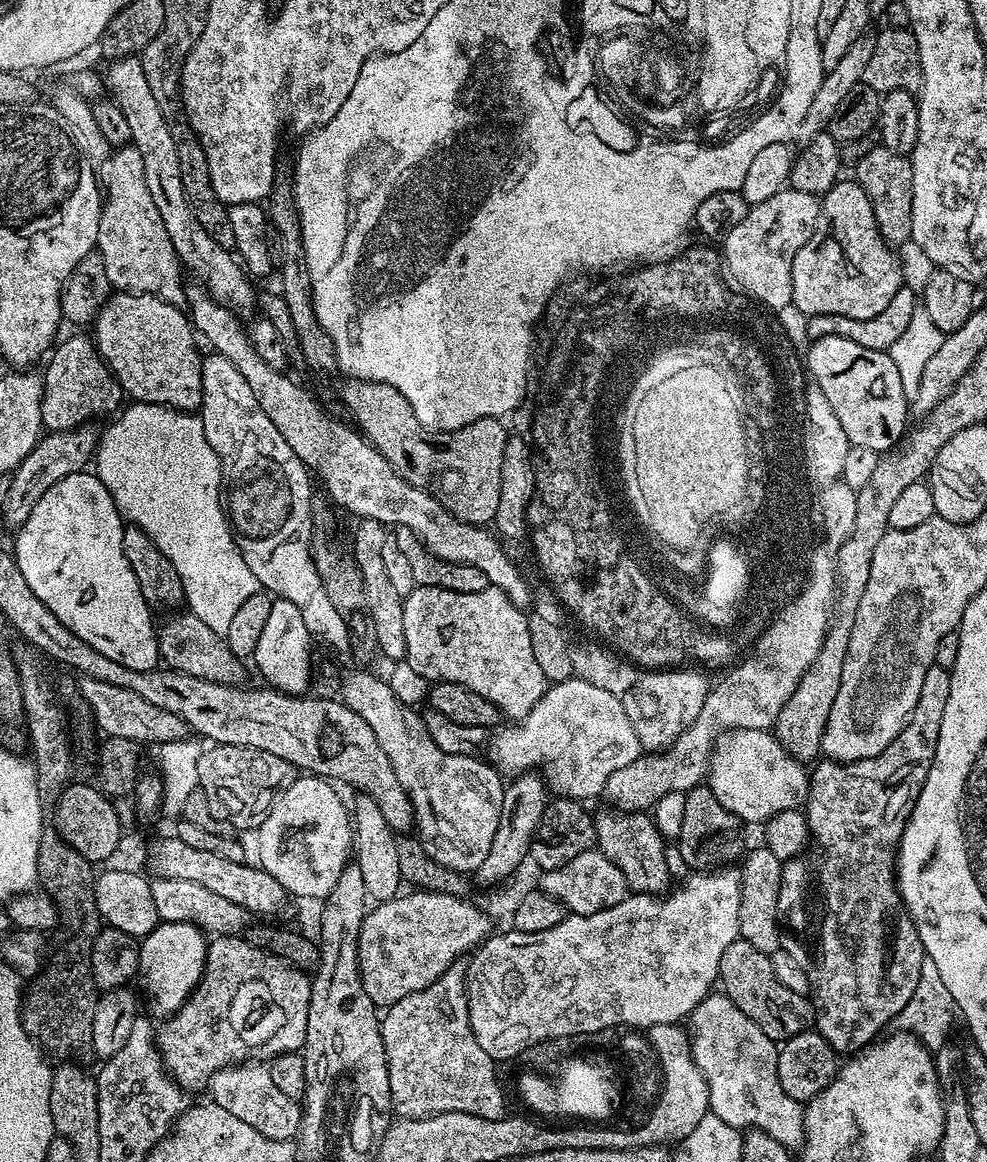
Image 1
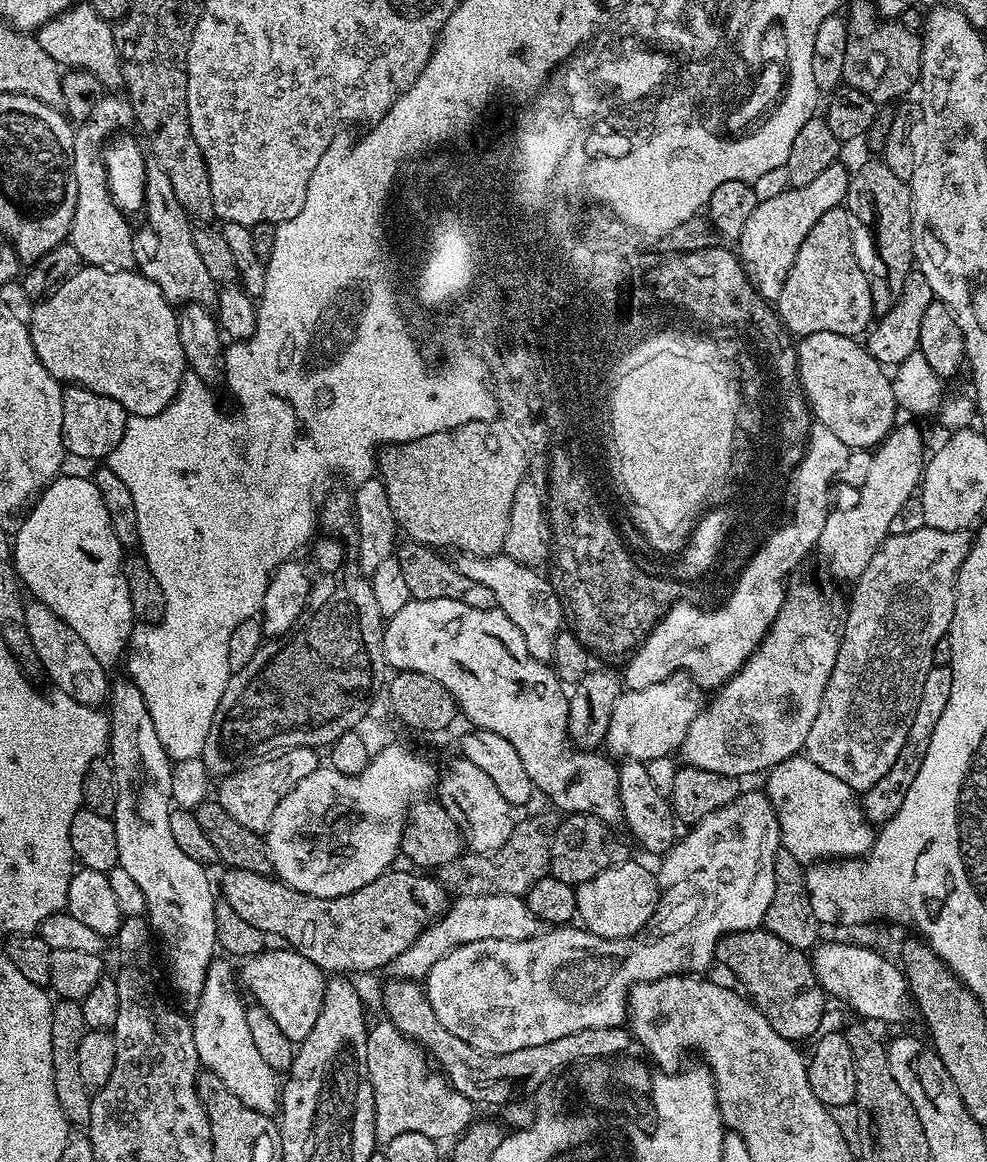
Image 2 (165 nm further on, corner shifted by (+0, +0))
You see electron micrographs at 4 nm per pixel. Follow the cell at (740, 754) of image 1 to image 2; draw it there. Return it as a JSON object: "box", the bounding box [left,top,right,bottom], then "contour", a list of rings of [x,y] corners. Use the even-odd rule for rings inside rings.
{"box":[766,754,873,862],"contour":[[[797,754],[775,764],[767,773],[766,795],[780,823],[782,847],[801,862],[819,862],[825,858],[860,858],[872,847],[873,825],[858,806],[857,793],[842,778],[826,774],[807,755]]]}

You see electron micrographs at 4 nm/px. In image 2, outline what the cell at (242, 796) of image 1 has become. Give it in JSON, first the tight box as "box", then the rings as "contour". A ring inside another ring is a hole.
{"box":[214,746,322,834],"contour":[[[306,746],[286,748],[269,756],[272,756],[269,760],[257,759],[252,762],[257,762],[257,764],[252,764],[249,768],[237,767],[230,775],[219,781],[220,789],[216,788],[214,792],[215,799],[219,800],[222,810],[226,810],[226,814],[230,814],[230,818],[242,822],[242,826],[246,826],[246,830],[254,830],[261,834],[267,833],[270,818],[274,818],[274,810],[278,810],[278,802],[282,802],[282,798],[286,798],[286,794],[290,794],[290,790],[294,790],[294,786],[298,786],[298,782],[302,782],[302,778],[314,774],[314,770],[321,767],[322,764],[322,760],[316,757],[319,756],[317,749]]]}

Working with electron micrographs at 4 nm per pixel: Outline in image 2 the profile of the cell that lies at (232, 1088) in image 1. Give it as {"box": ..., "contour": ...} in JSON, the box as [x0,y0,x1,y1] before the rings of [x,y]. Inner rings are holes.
{"box":[190,958,281,1113],"contour":[[[228,958],[220,959],[213,959],[212,965],[208,967],[204,989],[194,1006],[196,1013],[191,1013],[190,1016],[198,1058],[207,1071],[209,1068],[224,1083],[221,1084],[223,1091],[242,1098],[242,1102],[246,1102],[246,1106],[250,1106],[252,1110],[275,1113],[280,1106],[281,1081],[278,1073],[266,1066],[262,1054],[258,1054],[258,1046],[247,1039],[250,1026],[246,1026],[246,1004],[245,1001],[240,1001],[242,992],[238,987],[233,961]],[[235,1036],[241,1036],[241,1040],[232,1040]]]}

